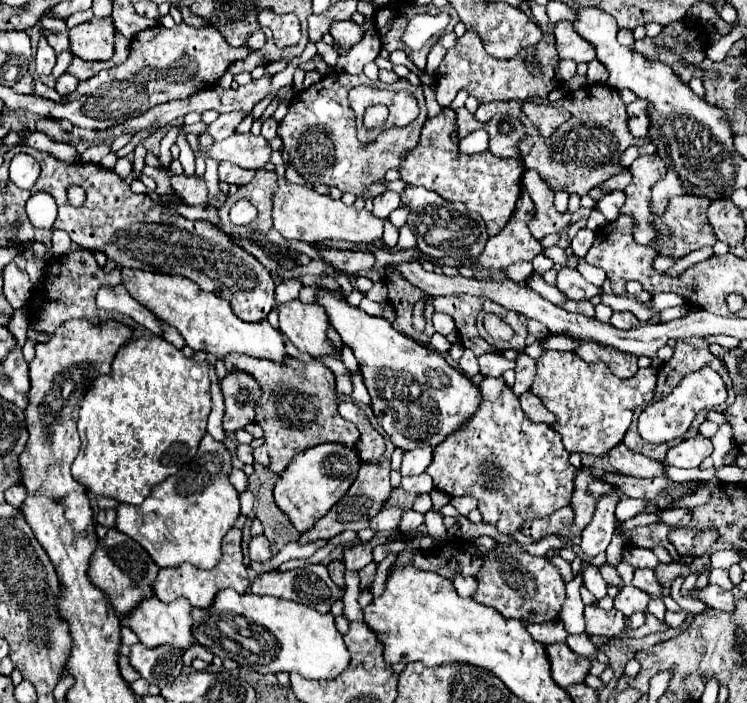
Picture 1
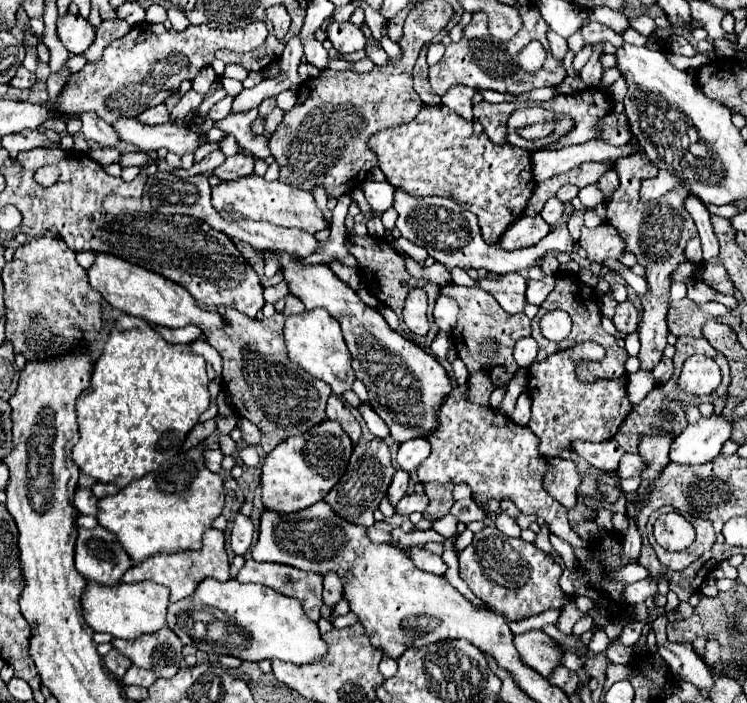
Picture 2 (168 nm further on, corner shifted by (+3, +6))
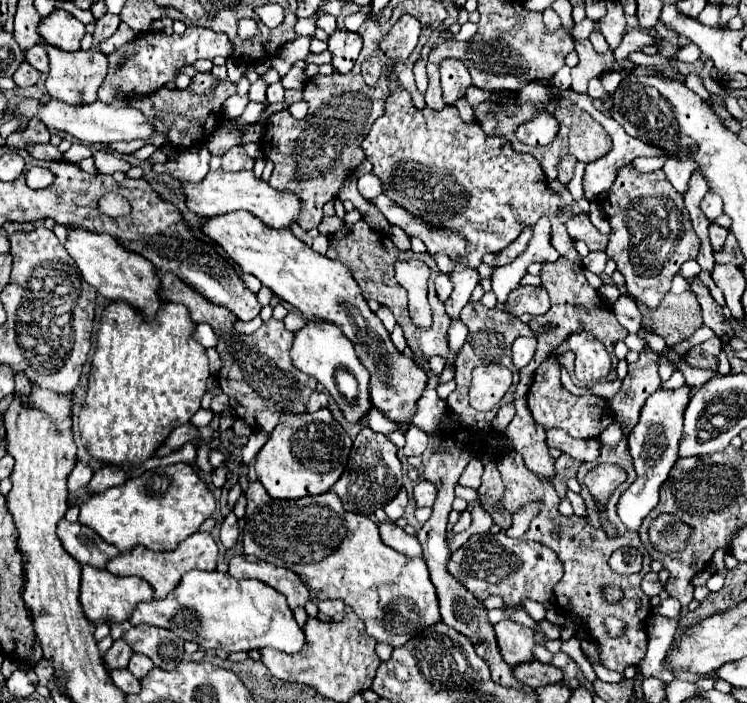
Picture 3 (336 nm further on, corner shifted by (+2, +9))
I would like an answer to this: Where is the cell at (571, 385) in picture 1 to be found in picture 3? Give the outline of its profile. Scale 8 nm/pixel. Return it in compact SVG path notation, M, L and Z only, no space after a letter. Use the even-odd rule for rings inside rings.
M558 351L548 355L540 367L534 373L534 381L530 385L530 391L526 395L528 407L532 411L532 417L538 425L542 425L546 431L548 429L564 429L572 437L582 437L582 439L596 439L600 433L610 425L610 423L600 423L604 415L612 415L612 407L606 399L600 399L598 395L572 395L560 381L560 361L558 361Z

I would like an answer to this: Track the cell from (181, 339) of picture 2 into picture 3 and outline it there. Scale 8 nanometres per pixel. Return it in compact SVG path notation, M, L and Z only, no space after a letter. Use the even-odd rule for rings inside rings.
M204 323L196 325L192 337L194 337L200 345L204 345L204 347L216 347L216 335L214 335L214 331L212 331L210 325L204 325Z

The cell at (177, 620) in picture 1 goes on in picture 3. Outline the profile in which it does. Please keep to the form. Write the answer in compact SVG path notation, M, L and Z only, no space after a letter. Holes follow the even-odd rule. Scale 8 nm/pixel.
M82 567L82 587L80 587L80 603L84 615L94 623L106 619L108 623L124 623L132 617L134 609L142 601L152 601L154 589L140 577L116 577L110 571L96 571L94 567Z

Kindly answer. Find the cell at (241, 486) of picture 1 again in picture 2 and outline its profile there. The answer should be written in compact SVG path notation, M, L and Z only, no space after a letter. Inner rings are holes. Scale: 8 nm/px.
M203 450L203 458L205 458L205 466L207 466L211 472L219 472L219 470L221 470L223 452L219 452L219 450Z

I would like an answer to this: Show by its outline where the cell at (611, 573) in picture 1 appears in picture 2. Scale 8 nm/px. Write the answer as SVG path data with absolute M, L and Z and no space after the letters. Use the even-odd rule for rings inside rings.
M453 386L449 398L443 400L439 408L439 424L427 436L431 444L431 454L419 464L419 482L441 482L441 484L461 484L467 482L473 490L473 498L487 506L491 512L501 512L499 502L511 498L523 514L533 514L551 526L551 533L575 548L579 562L589 560L587 542L583 542L569 526L567 508L543 490L543 474L547 470L545 460L539 452L539 438L525 426L517 426L509 416L495 408L483 408L471 404L467 396L467 386Z

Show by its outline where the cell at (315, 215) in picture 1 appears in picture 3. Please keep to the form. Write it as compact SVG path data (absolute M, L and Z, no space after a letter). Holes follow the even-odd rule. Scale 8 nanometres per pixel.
M210 171L202 183L182 183L182 191L186 195L186 205L190 211L202 217L216 217L228 215L234 211L248 211L258 217L264 225L272 229L290 229L298 223L300 217L300 199L296 193L278 191L270 187L266 181L258 179L252 171L240 173L224 173L224 171Z

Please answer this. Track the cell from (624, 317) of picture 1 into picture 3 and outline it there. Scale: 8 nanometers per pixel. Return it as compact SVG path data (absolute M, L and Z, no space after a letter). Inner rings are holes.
M622 295L614 305L614 315L618 319L618 323L628 329L628 333L638 333L642 329L642 313L638 311L638 305L632 297Z

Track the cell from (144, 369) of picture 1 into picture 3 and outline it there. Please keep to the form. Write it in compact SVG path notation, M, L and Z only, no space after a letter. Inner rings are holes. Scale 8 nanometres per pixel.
M114 301L106 307L98 329L96 353L92 357L88 395L78 415L82 443L96 461L116 467L130 463L132 469L138 469L158 451L178 425L188 423L200 409L200 399L206 393L206 379L210 371L206 349L192 339L192 331L194 323L188 319L188 309L180 303L166 303L164 321L160 323L144 319L124 301Z

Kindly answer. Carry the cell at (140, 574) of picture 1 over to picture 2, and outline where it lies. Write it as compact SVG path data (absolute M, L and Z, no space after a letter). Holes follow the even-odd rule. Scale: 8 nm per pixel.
M95 526L91 530L77 528L75 566L83 578L111 586L121 580L133 562L123 552L115 534L109 534L105 528Z

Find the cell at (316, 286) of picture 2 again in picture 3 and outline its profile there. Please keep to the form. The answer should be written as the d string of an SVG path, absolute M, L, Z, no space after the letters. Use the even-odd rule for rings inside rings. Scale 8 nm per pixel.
M244 211L206 219L202 229L214 243L224 247L228 257L232 257L244 273L256 275L262 285L270 287L274 295L290 303L306 319L322 319L338 325L342 333L352 341L360 363L370 373L372 405L402 429L408 429L412 425L418 399L422 397L422 391L428 383L428 373L412 357L406 357L394 347L390 333L384 329L378 315L368 307L358 283L342 263L312 251L306 243L296 239L292 231L276 231L264 227L260 219Z

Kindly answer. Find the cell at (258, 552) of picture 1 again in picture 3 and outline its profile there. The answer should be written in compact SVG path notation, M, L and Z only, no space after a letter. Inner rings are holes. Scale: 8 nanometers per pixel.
M234 513L226 515L224 523L222 523L222 529L220 529L220 541L226 549L234 549L236 543L238 543L238 537L240 537L240 527L238 527L238 517Z

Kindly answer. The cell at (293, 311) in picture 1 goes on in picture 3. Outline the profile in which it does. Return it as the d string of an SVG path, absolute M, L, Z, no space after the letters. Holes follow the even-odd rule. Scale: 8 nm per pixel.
M306 321L306 325L302 329L298 329L294 333L294 345L292 345L292 351L290 351L290 357L292 357L292 363L304 371L306 375L312 375L318 379L320 385L324 385L324 389L332 395L332 399L340 405L340 409L344 411L344 417L350 421L350 423L358 423L370 409L370 395L368 395L368 371L364 371L364 367L360 365L356 353L354 353L354 347L352 343L344 337L344 333L340 331L340 327L328 323L328 321ZM340 369L346 369L350 371L356 381L358 381L358 395L354 399L346 399L338 385L336 385L336 373Z

